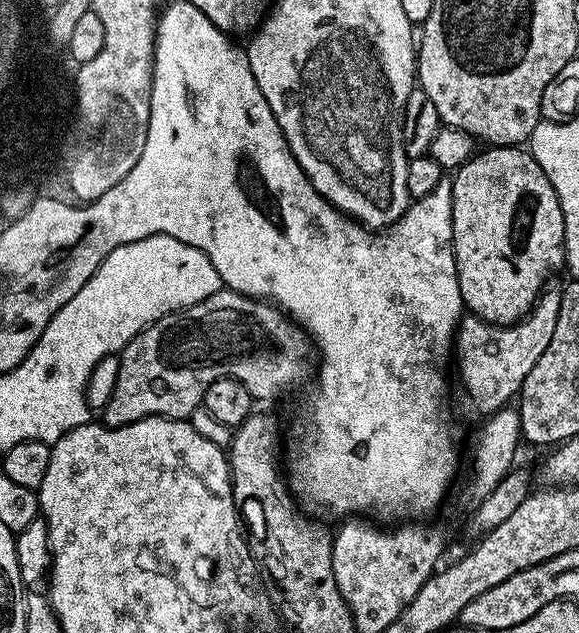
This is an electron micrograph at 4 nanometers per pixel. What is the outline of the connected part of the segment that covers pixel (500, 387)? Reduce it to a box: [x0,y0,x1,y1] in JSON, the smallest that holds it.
[452,286,562,418]

